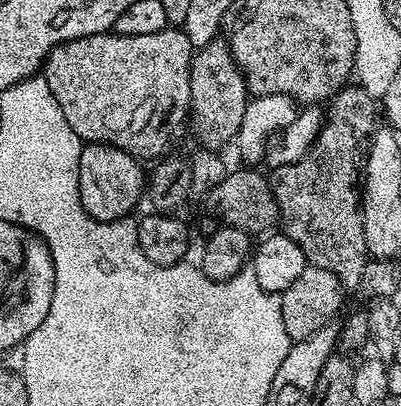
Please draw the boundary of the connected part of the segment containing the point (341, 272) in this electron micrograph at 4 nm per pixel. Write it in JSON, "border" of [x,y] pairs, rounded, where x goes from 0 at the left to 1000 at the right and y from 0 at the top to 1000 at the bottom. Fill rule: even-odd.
{"border":[[[858,214],[823,246],[786,352],[746,397],[683,414],[686,433],[671,441],[696,507],[703,576],[751,611],[773,655],[820,663],[865,712],[903,700],[920,645],[900,517],[900,424],[910,365],[940,313],[935,273],[940,283],[940,249],[910,219]]]}

